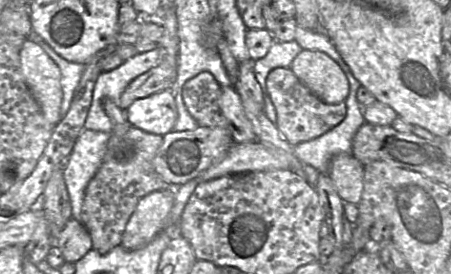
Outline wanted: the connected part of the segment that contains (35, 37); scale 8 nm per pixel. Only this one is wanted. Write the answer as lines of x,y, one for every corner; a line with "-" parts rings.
31,30
28,40
34,41
35,43
39,44
51,57
51,59
54,60
54,62
60,69
61,86
63,92
60,112
63,118
70,107
74,92
85,69
85,64
66,60
33,30

